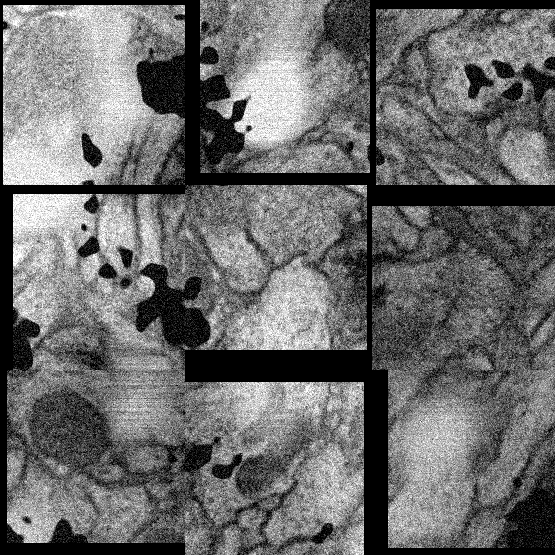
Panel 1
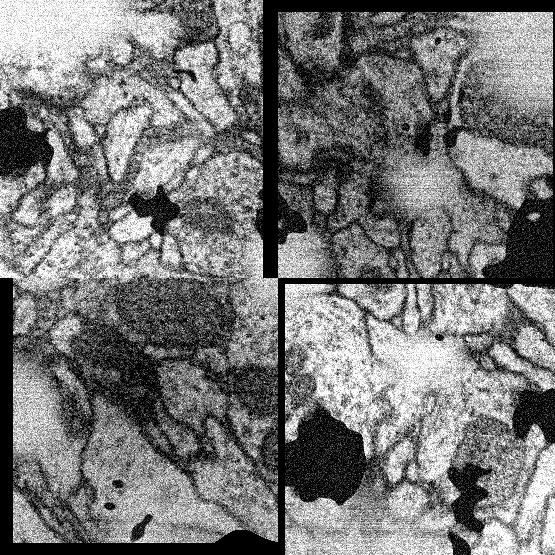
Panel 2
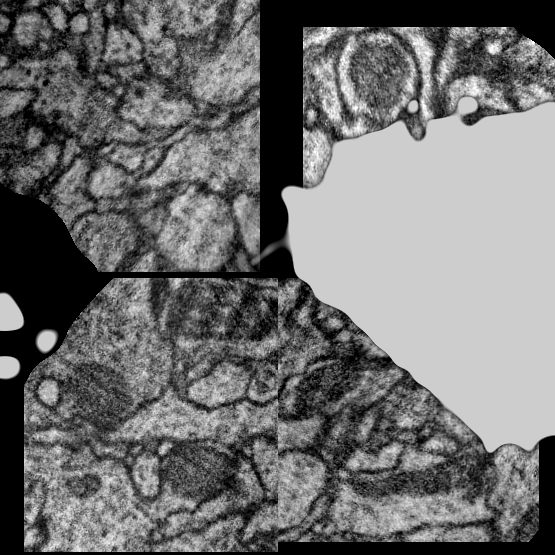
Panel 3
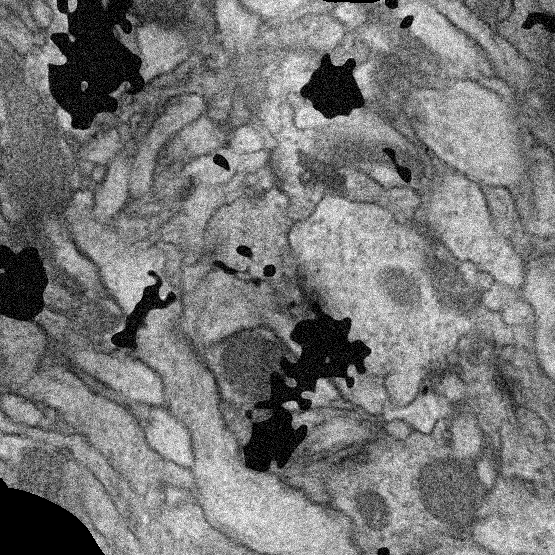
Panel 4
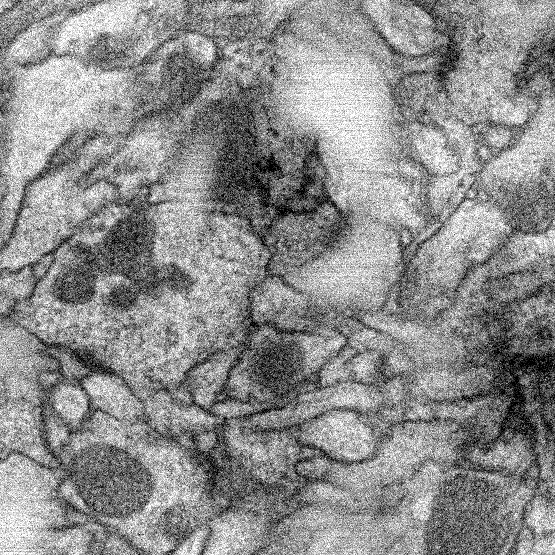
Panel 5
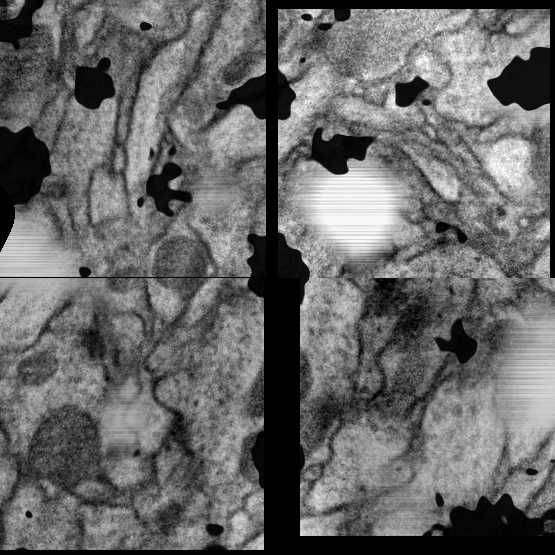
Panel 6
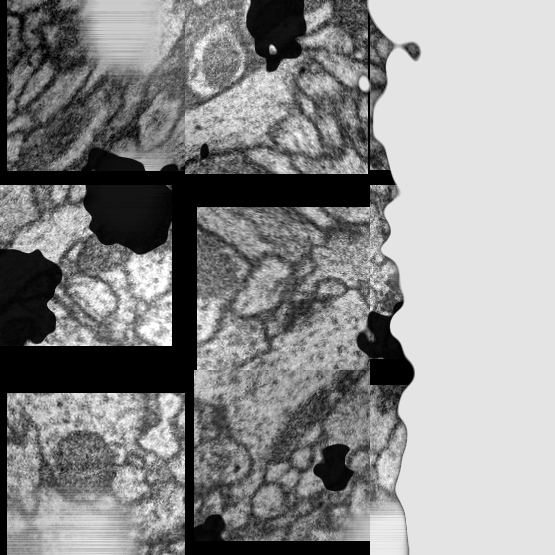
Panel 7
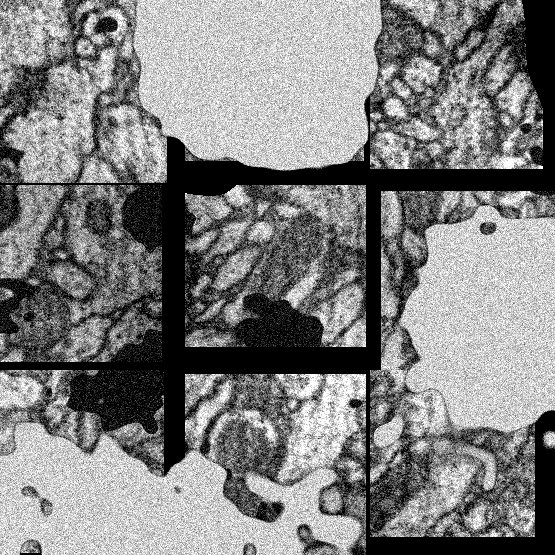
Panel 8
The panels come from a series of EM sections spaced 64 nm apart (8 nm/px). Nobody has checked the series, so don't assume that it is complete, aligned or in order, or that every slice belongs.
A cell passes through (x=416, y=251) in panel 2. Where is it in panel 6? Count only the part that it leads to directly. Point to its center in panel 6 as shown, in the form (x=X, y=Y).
(x=108, y=194)

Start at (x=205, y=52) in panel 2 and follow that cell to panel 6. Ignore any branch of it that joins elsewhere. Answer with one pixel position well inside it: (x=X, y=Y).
(x=254, y=130)

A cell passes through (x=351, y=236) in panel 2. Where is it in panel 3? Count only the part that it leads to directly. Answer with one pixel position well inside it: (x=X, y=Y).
(x=244, y=491)

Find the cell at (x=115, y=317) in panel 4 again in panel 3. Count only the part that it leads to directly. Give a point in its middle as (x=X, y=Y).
(x=379, y=72)

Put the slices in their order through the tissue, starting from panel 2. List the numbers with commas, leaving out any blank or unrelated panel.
2, 5, 1, 6, 4, 7, 8, 3

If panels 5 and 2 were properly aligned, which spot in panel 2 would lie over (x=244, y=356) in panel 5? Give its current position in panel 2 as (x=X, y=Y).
(x=367, y=302)

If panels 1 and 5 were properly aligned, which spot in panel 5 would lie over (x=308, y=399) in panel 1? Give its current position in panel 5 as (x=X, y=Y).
(x=163, y=229)

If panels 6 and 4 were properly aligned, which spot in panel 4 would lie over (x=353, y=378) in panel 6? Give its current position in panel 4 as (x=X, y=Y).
(x=400, y=218)

